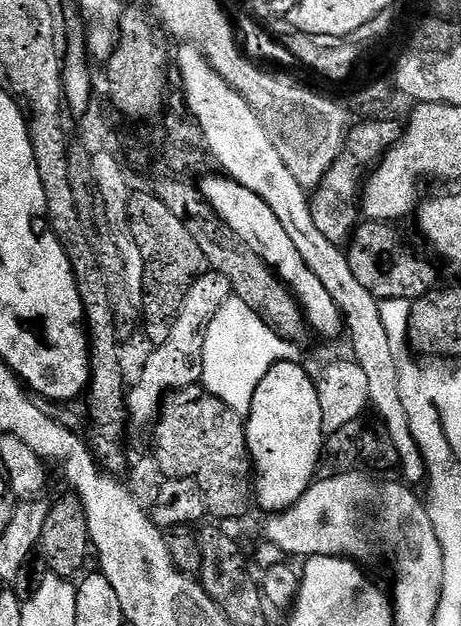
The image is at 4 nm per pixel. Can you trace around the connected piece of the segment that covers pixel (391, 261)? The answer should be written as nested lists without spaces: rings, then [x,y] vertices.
[[[366,220],[353,232],[347,246],[347,256],[351,272],[356,281],[378,302],[405,301],[412,303],[417,298],[434,292],[438,288],[437,269],[425,257],[420,257],[407,242],[401,238],[400,228],[384,221]]]

